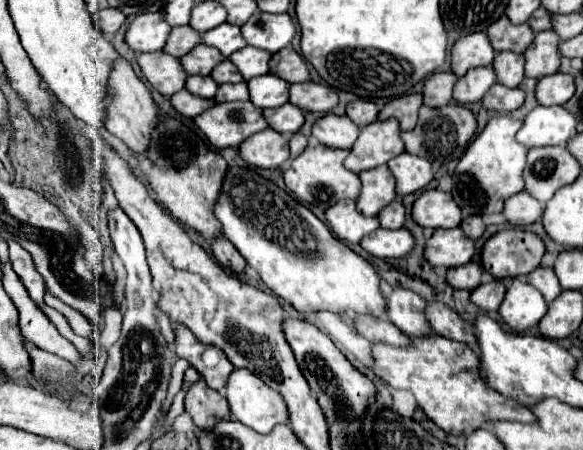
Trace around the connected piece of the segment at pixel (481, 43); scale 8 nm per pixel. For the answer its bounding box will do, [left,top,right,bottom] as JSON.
[451,32,495,76]

